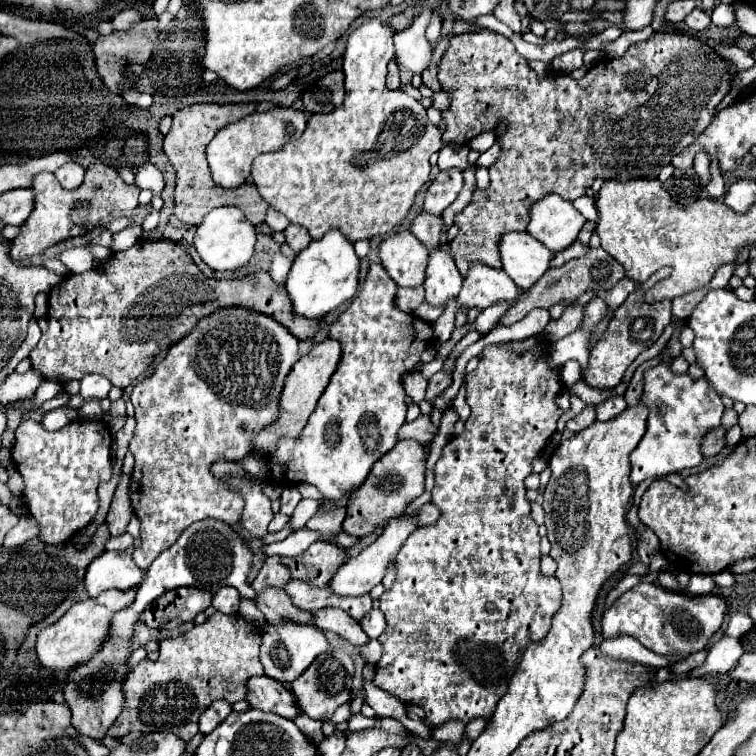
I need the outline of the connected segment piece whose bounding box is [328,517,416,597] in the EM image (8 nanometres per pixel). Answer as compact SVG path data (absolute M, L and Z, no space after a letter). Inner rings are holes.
M408 517L408 519L394 519L394 521L386 527L384 535L382 535L378 541L374 541L374 543L368 545L360 555L350 557L346 563L342 563L342 565L338 567L338 571L336 571L336 575L332 577L332 581L330 581L328 587L330 587L336 595L340 595L340 597L360 597L360 595L364 595L366 591L370 591L374 585L378 585L378 583L382 581L388 563L394 561L396 551L402 547L402 543L408 539L408 535L410 535L414 529L416 529L416 525L414 525L414 521L412 521L410 517Z

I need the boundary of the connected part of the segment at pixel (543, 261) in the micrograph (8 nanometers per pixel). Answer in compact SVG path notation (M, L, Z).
M526 231L504 233L498 241L498 253L502 269L520 289L532 287L548 271L552 259L552 251Z

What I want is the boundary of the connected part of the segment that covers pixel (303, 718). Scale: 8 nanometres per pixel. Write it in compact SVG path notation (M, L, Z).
M298 715L296 719L294 719L294 723L296 723L296 727L300 727L302 731L304 731L304 735L312 741L312 743L320 743L322 739L324 739L324 735L322 735L322 723L320 721L314 721L314 719L310 719L308 715Z

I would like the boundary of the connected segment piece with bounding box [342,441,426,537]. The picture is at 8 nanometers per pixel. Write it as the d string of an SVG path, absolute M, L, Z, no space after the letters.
M398 441L396 447L388 451L388 455L374 463L368 479L360 487L356 487L356 491L352 491L342 531L354 537L364 537L372 533L378 525L382 525L386 519L402 515L406 511L406 505L412 499L420 497L424 491L424 461L424 445L414 441Z

